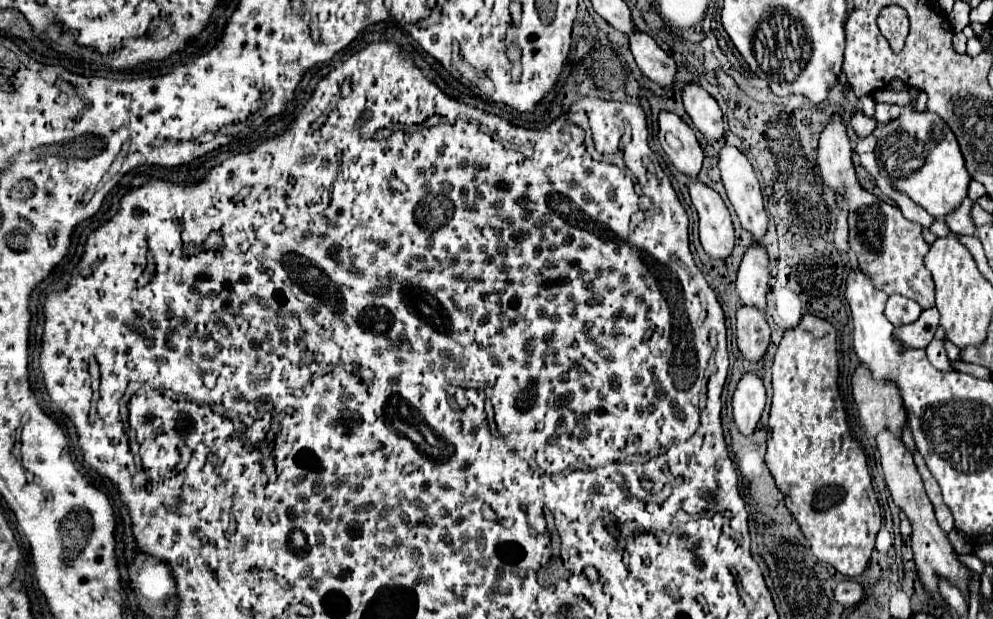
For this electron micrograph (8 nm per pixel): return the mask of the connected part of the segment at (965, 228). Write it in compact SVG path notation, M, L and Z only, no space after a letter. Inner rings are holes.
M965 198L963 204L955 212L951 212L949 216L945 216L945 222L953 230L953 234L967 234L967 236L973 236L975 234L977 228L973 224L971 216L969 216L971 206L973 206L973 202L969 198Z

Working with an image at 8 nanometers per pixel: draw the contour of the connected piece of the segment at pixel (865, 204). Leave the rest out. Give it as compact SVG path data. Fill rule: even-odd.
M835 116L821 134L817 164L823 182L835 196L843 196L849 204L849 246L859 258L861 272L869 274L873 286L877 286L877 290L885 292L887 296L899 294L915 300L923 310L933 308L935 286L929 270L923 266L929 244L921 236L921 226L907 220L901 210L897 210L897 206L887 204L857 182L855 166L851 160L851 144L839 116Z

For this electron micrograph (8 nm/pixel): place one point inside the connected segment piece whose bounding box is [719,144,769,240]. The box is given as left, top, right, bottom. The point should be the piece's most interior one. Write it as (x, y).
(742, 186)

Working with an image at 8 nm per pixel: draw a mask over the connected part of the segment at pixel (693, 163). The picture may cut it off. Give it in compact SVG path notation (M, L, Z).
M661 112L659 114L659 142L665 154L669 156L671 164L679 172L691 178L697 178L697 174L703 168L705 154L689 124L685 124L677 114Z

